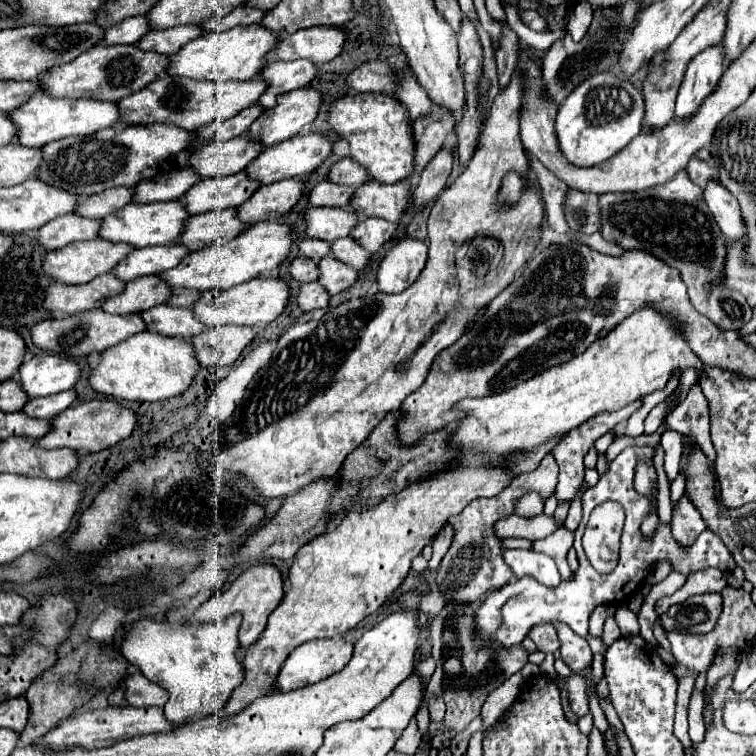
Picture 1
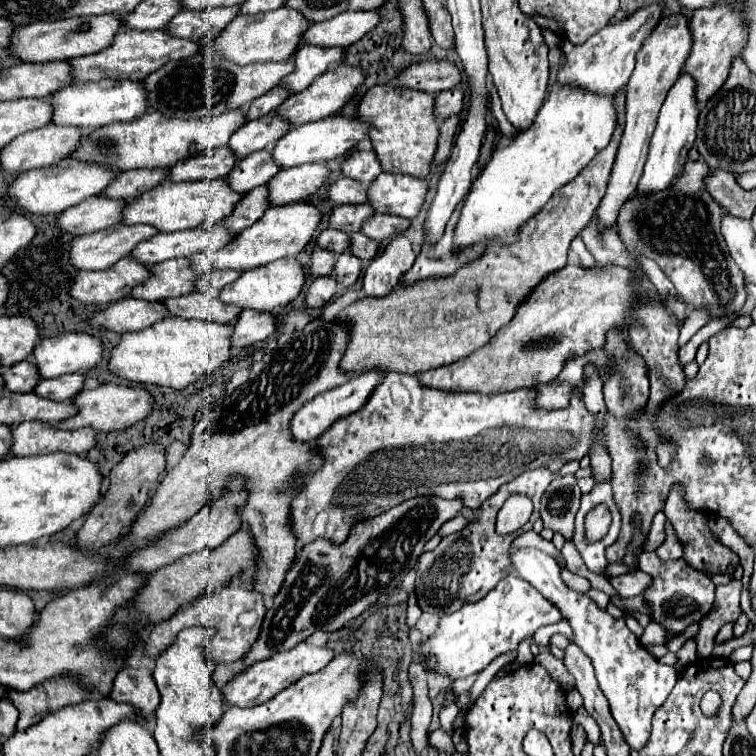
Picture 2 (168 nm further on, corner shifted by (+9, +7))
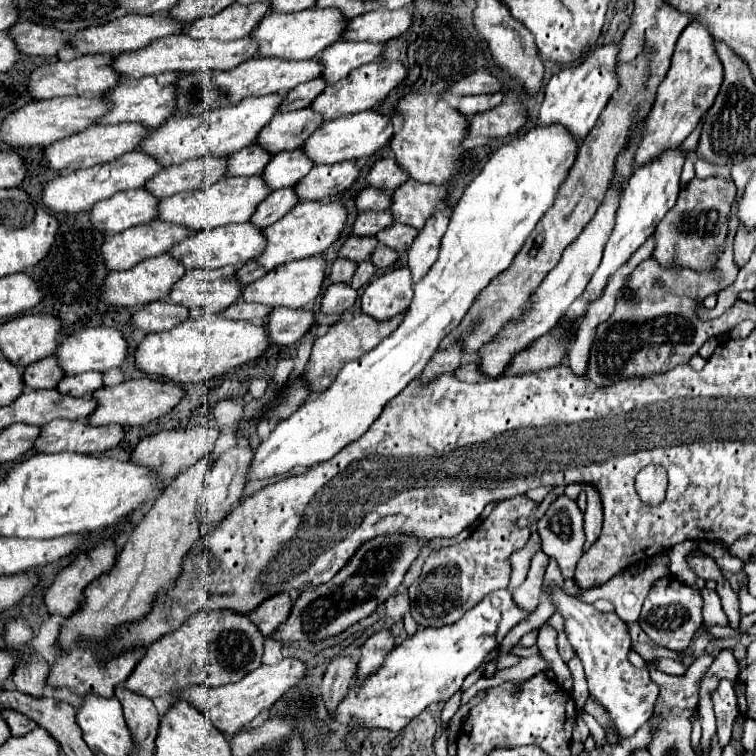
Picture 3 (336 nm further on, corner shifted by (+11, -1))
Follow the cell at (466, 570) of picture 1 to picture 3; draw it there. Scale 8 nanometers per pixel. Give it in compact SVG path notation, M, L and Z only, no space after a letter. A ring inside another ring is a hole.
M524 495L500 501L492 515L484 519L470 539L464 539L452 547L438 549L430 553L424 561L418 585L408 589L412 603L412 617L424 627L442 627L458 621L472 605L476 605L484 595L496 589L508 587L510 581L510 555L528 543L530 531L516 525L520 517L528 517L538 503L526 499Z

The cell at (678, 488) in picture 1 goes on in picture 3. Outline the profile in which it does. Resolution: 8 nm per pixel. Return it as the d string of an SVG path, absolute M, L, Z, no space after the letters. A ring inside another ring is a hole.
M662 553L660 557L652 559L650 565L638 573L632 575L628 569L620 571L616 577L612 577L606 585L594 591L582 591L580 599L584 603L594 603L598 599L608 599L616 607L616 615L624 621L638 621L642 603L650 591L650 585L654 579L668 573L668 555Z

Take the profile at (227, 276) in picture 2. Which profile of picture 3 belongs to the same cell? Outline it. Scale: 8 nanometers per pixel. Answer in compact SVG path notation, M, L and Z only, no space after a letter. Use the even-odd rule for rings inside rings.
M250 261L250 263L246 263L244 267L238 269L238 277L240 277L240 281L244 281L244 283L252 283L252 281L264 277L264 275L266 275L266 269L264 269L262 265L258 265L256 261L254 261L254 263Z

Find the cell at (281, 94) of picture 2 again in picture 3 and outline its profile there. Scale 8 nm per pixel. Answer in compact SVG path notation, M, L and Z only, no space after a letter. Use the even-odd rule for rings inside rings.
M312 79L308 83L302 83L298 87L294 87L286 99L284 105L280 107L280 111L296 111L296 109L304 109L310 107L310 103L326 89L326 81L324 79Z

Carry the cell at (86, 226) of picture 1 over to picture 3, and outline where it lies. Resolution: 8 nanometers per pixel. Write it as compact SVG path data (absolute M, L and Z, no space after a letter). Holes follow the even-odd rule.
M144 187L122 191L96 203L90 211L90 221L96 229L112 235L142 223L150 223L154 217L158 217L158 203L160 199Z

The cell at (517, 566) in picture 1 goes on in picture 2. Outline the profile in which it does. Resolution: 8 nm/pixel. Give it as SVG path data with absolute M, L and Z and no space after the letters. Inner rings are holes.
M516 549L510 553L510 561L522 579L534 585L544 597L558 603L562 615L568 617L568 623L574 631L574 643L578 643L578 647L592 659L598 685L610 703L612 717L624 733L626 743L634 751L642 751L650 741L652 717L662 701L666 701L678 679L676 669L660 663L654 655L650 655L638 637L626 627L624 619L614 619L610 613L600 611L588 595L566 589L558 575L560 567L550 555L538 549Z

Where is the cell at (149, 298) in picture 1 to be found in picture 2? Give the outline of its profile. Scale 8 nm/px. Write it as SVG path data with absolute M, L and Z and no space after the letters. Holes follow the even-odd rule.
M170 259L150 267L152 275L130 291L132 299L142 301L162 301L166 297L180 297L194 291L194 269L190 269L190 259Z

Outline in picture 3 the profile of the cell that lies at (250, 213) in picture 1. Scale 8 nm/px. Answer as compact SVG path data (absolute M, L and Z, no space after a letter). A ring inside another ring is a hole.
M342 161L336 165L314 165L312 171L296 185L300 201L326 199L352 187L360 177L360 167L354 161Z

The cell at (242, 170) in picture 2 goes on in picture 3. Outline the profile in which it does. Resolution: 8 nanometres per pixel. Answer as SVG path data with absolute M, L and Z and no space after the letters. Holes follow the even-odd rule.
M304 149L280 151L266 165L262 177L266 179L270 189L294 187L312 167L314 167L314 163L310 157L306 157Z

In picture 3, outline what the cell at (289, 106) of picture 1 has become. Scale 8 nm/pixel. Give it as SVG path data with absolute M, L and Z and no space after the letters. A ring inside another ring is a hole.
M378 59L376 63L368 63L362 65L360 69L352 71L346 79L340 79L334 85L328 85L326 91L316 97L316 101L310 105L312 111L320 113L324 117L324 121L342 117L342 115L352 115L352 113L360 113L366 109L372 109L374 105L382 105L384 99L388 97L388 93L398 87L404 79L408 77L408 69L398 63L398 61L388 61L388 59Z

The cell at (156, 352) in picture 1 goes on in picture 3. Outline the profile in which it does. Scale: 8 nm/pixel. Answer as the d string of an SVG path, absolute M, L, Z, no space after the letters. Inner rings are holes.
M204 315L188 319L178 327L148 335L136 349L136 365L148 375L168 377L174 383L198 383L224 375L232 367L260 359L272 347L262 325L232 321L222 315Z

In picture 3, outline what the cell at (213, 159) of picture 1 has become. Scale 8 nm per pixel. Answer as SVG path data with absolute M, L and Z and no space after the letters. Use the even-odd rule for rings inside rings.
M308 107L290 113L278 113L278 117L258 135L256 143L260 143L260 147L272 155L280 151L292 151L304 145L306 137L310 137L322 123L322 117Z

